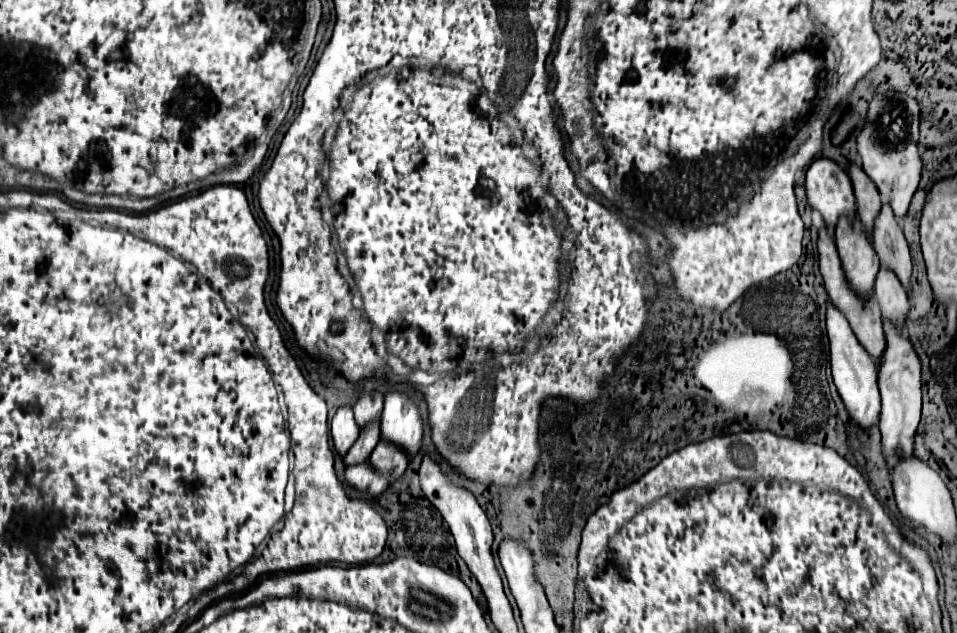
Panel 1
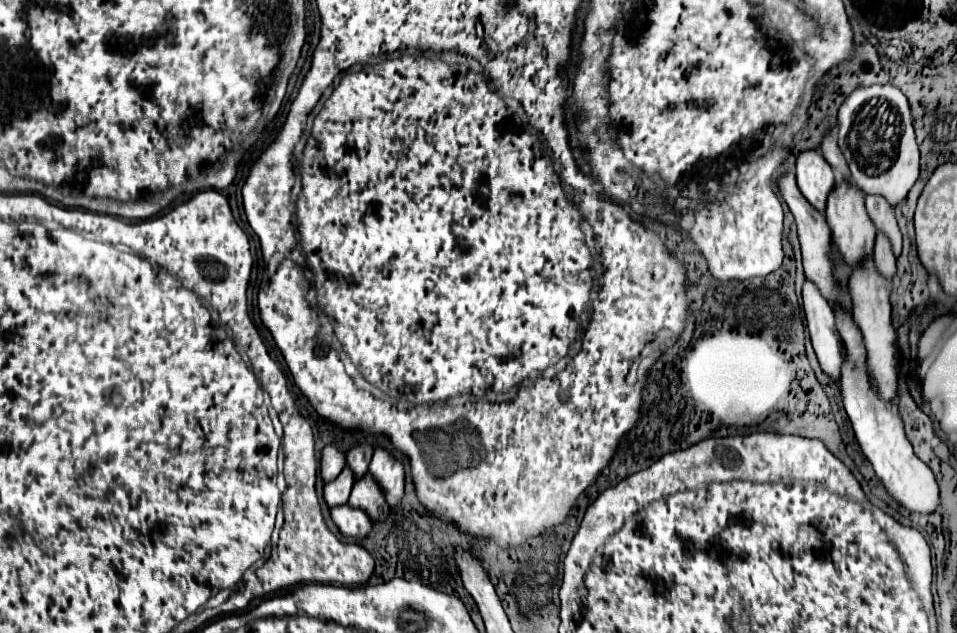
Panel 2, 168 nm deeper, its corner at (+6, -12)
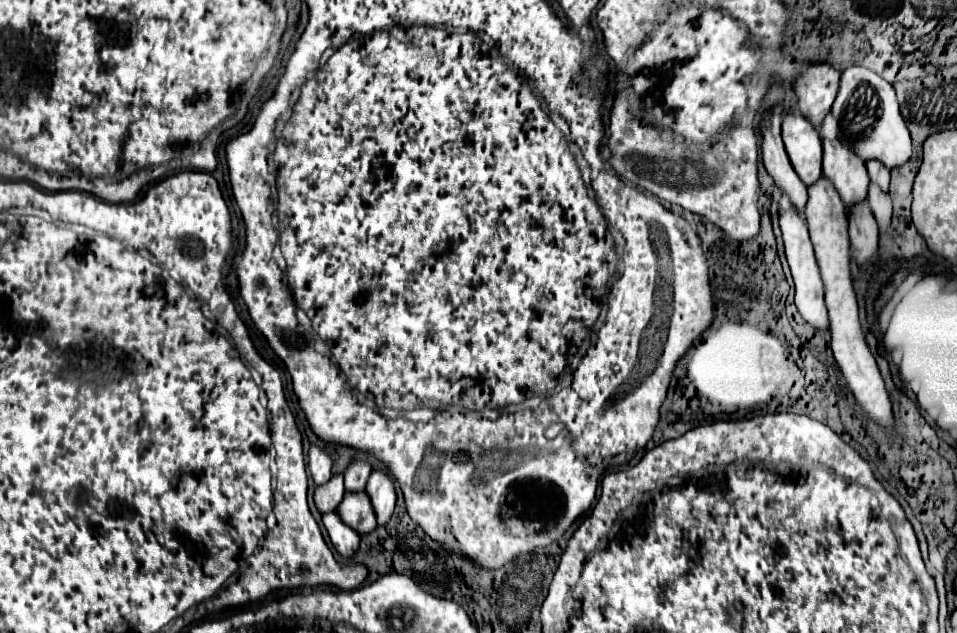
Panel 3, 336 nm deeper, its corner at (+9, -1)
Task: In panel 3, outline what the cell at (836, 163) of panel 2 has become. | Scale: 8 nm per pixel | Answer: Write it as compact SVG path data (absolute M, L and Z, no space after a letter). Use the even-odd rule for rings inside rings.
M811 65L799 75L799 79L793 85L793 89L799 95L801 115L809 123L813 123L817 131L821 129L823 119L827 117L835 101L839 75L841 73L831 69L829 65Z

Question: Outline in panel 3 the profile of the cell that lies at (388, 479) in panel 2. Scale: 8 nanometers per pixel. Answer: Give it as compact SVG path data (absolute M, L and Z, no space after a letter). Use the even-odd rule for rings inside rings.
M377 469L371 471L365 491L367 491L367 495L369 495L371 503L373 503L377 523L385 525L389 521L389 517L391 517L391 513L395 509L395 501L397 501L391 475L383 473L383 471L377 471Z

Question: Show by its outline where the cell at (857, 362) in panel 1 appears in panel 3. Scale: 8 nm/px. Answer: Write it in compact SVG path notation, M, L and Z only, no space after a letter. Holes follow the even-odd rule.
M793 207L781 209L779 213L779 225L783 231L783 241L785 241L785 255L793 273L793 281L795 281L795 305L801 313L801 317L815 329L823 331L829 327L829 319L825 313L825 303L823 303L823 285L821 285L821 275L817 273L817 261L813 257L813 245L809 241L809 233L807 233L807 225L805 221L797 215L797 211Z

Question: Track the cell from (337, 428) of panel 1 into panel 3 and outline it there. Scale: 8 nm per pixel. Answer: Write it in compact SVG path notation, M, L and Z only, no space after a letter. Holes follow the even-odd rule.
M311 445L309 449L309 471L315 481L315 485L323 485L331 479L331 457L317 445Z

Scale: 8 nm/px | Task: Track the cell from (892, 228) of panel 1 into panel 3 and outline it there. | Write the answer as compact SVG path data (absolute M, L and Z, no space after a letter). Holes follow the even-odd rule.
M869 161L867 171L869 171L871 183L877 183L877 187L883 193L887 193L889 191L889 169L885 165L881 165L879 161Z

